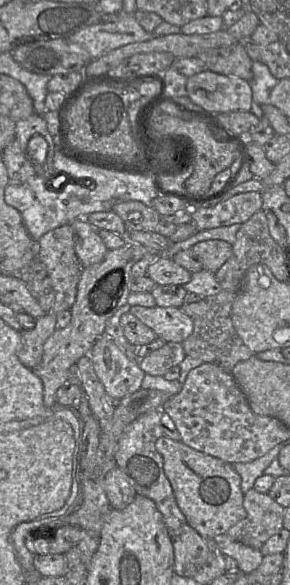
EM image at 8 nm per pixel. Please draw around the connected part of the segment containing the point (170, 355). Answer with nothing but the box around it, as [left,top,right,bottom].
[139,342,185,376]

